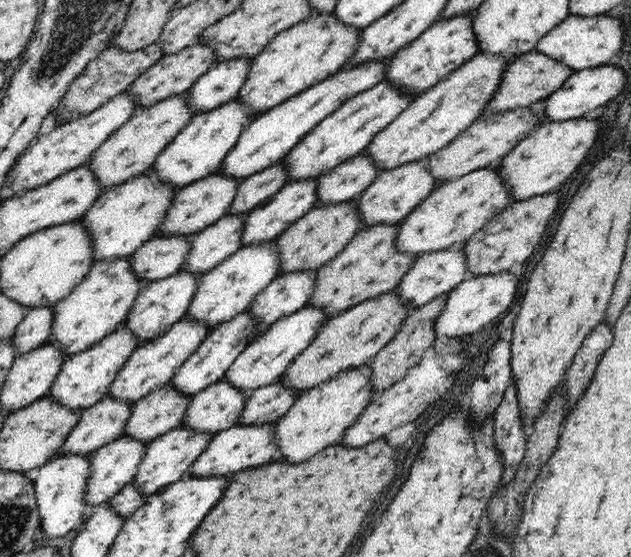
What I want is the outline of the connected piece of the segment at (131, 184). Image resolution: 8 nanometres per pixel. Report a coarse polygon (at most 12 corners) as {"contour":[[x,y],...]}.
{"contour":[[152,168],[105,189],[81,217],[96,262],[131,256],[179,188]]}

